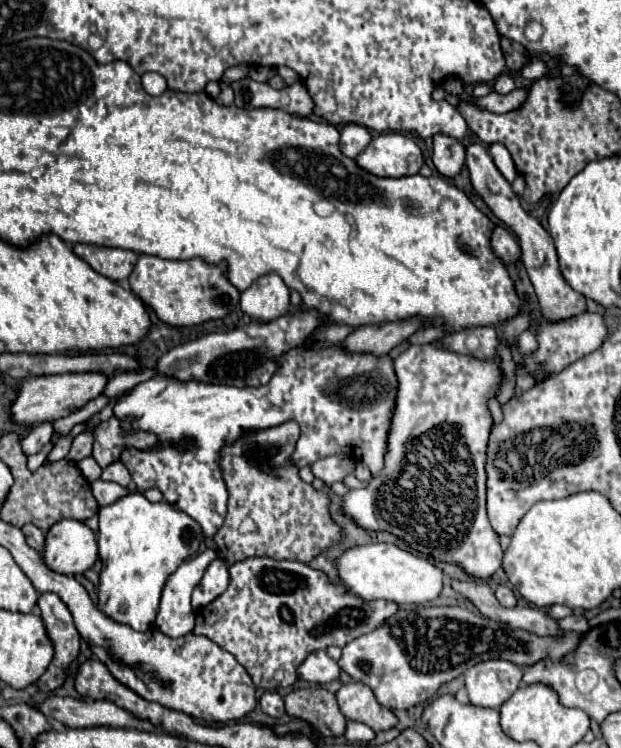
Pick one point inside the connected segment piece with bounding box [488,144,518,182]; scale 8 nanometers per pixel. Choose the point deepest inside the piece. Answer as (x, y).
(499, 152)

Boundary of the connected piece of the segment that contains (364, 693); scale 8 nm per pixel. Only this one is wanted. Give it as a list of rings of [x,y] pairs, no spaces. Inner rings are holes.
[[[360,682],[344,684],[336,692],[336,698],[338,698],[342,714],[348,720],[364,722],[376,732],[390,730],[398,724],[396,714],[392,710],[380,706],[374,692],[366,684],[360,684]]]

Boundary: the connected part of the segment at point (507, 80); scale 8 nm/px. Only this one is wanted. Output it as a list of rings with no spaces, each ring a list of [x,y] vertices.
[[[508,74],[498,76],[498,78],[496,78],[496,82],[494,82],[494,92],[498,92],[498,94],[510,94],[514,88],[516,88],[514,78],[512,78],[512,76],[508,76]]]

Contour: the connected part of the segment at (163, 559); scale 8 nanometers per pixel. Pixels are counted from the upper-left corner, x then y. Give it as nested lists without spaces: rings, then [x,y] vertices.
[[[128,492],[126,496],[118,498],[110,506],[102,506],[100,516],[100,530],[98,530],[98,554],[102,560],[102,590],[98,588],[98,608],[104,610],[106,616],[120,624],[128,624],[138,632],[146,632],[154,626],[156,612],[160,606],[162,590],[166,580],[172,572],[176,572],[178,564],[186,558],[192,558],[200,552],[200,544],[204,540],[204,532],[196,520],[192,520],[182,510],[176,510],[168,502],[150,502],[142,492]]]

